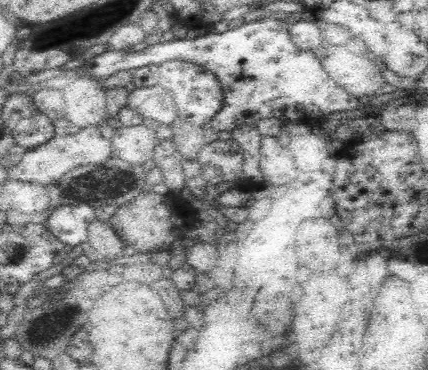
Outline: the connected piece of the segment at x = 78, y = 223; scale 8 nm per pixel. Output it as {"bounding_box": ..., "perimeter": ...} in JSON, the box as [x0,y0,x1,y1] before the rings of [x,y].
{"bounding_box":[45,205,99,252],"perimeter":[[[91,205],[57,206],[45,223],[49,232],[63,244],[74,248],[77,252],[87,238],[87,229],[95,220],[99,211]]]}

